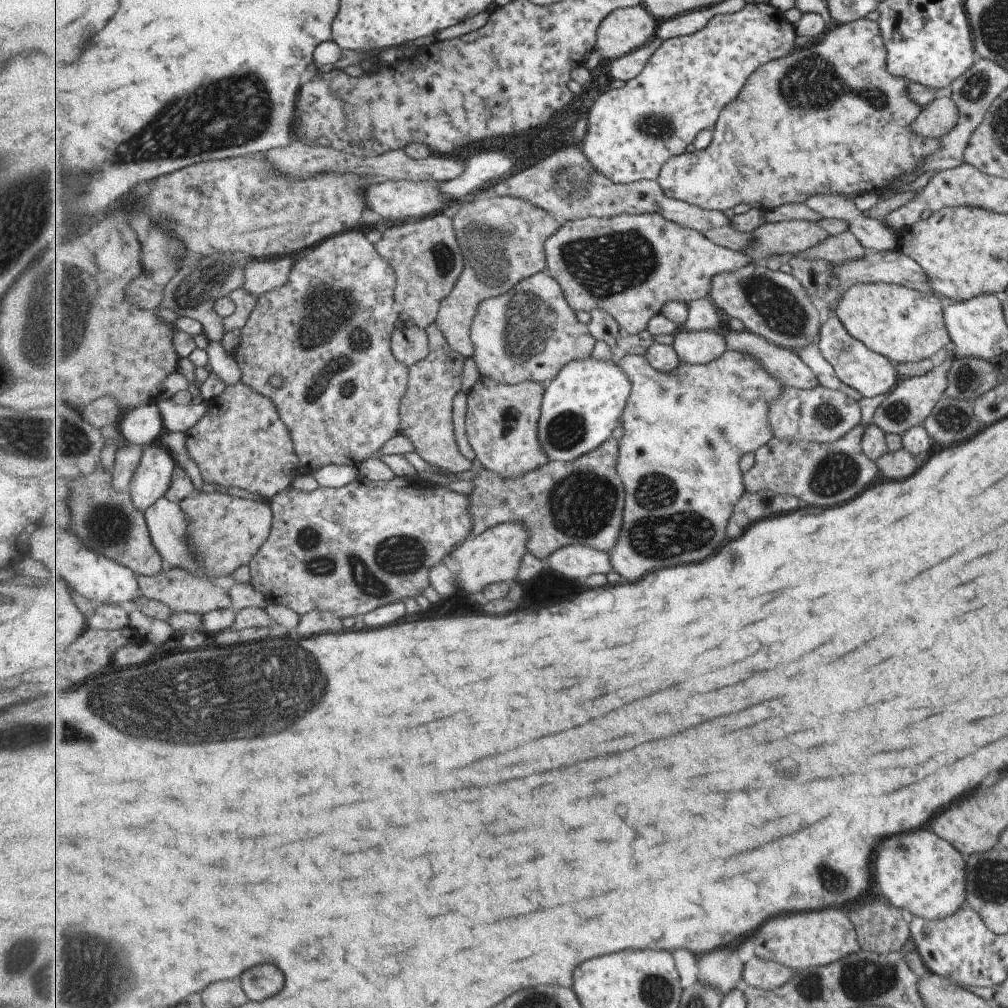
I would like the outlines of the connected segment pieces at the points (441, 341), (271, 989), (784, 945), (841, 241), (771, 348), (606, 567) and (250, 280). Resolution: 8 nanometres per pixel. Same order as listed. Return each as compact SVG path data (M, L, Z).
M437 321L426 329L430 339L430 354L420 363L410 367L408 395L401 406L400 434L409 439L416 452L425 462L442 467L451 473L471 471L475 468L465 457L455 438L453 420L454 401L463 390L463 366L465 357L456 352L445 340Z
M263 964L253 968L253 972L245 972L243 984L247 996L255 1002L261 1002L265 998L279 994L285 988L285 976L277 966Z
M839 908L777 916L777 920L769 920L769 924L765 924L761 932L757 932L755 944L757 944L755 952L758 958L776 961L780 965L787 965L794 971L824 966L860 950L853 924L850 924L846 914Z
M844 231L835 236L828 235L823 242L814 245L809 250L795 252L790 256L803 256L805 260L823 260L832 264L843 264L849 260L863 258L867 251L861 244L848 232Z
M731 330L725 335L725 340L727 340L725 353L737 350L737 352L751 354L757 362L761 362L761 366L775 380L783 382L785 386L799 389L818 386L817 380L813 376L813 370L808 368L807 364L793 350L781 348L763 336L748 331L733 332Z
M573 544L557 550L546 560L547 568L562 577L582 582L592 575L613 574L609 551Z
M291 256L253 260L247 264L246 283L243 288L259 297L269 291L284 287L293 270L293 264L295 262Z

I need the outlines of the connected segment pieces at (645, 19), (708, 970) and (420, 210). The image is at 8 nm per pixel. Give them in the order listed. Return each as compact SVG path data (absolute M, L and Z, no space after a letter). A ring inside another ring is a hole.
M643 6L621 8L611 12L597 30L597 45L601 57L610 62L622 58L655 36L657 20Z
M737 944L733 948L723 948L709 952L699 962L697 981L715 986L724 997L729 996L735 988L743 986L744 968Z
M387 180L364 184L364 200L368 208L389 223L397 224L410 218L423 219L436 213L441 213L451 200L445 200L438 186L423 182Z

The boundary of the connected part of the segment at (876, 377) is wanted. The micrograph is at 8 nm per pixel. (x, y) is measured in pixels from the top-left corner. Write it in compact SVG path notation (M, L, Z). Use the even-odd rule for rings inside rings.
M831 316L826 317L825 322L820 325L818 331L819 342L816 346L819 353L833 370L837 380L855 392L859 392L861 397L872 398L877 395L890 393L890 390L899 382L894 364L885 356L872 352L865 348L865 345L857 341L841 324L841 321Z

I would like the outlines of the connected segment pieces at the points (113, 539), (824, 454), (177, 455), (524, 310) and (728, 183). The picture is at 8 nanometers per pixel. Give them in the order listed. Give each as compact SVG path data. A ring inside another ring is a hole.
M98 467L88 475L70 478L60 491L71 510L71 530L89 548L101 551L107 558L131 568L137 575L156 576L166 565L149 533L144 513L137 509L127 492L113 485L113 471Z
M859 424L848 435L833 443L776 438L755 450L756 461L744 474L749 492L769 490L779 495L792 495L817 508L843 504L857 496L878 473L877 466L861 452L860 439L864 428Z
M165 431L161 436L162 442L169 447L169 452L177 464L182 467L192 479L197 492L201 492L204 479L197 465L197 462L191 457L187 449L187 434L183 432Z
M547 270L535 275L517 286L507 294L489 298L480 305L477 317L471 328L475 361L482 378L490 378L499 384L517 385L525 381L551 384L567 364L577 360L591 358L596 338L589 330L588 324L581 324L575 316L574 309L565 298L562 287Z
M861 18L851 23L834 24L826 29L817 42L803 42L800 48L796 49L789 56L768 63L754 75L740 93L740 97L729 104L721 114L720 120L713 129L713 139L709 147L704 150L697 150L673 157L664 165L660 178L657 180L665 193L669 197L699 206L703 209L723 212L739 206L739 204L749 204L753 210L759 209L763 212L770 211L782 204L803 204L813 196L813 194L841 194L844 198L859 197L863 194L877 194L885 189L887 182L893 182L895 178L913 172L915 168L921 166L921 160L935 152L939 148L937 138L923 138L917 136L909 130L911 122L919 116L921 107L917 106L909 96L907 96L908 82L892 76L885 68L885 46L881 40L881 32L877 22L872 22L867 18ZM791 102L813 102L813 106L795 106Z

